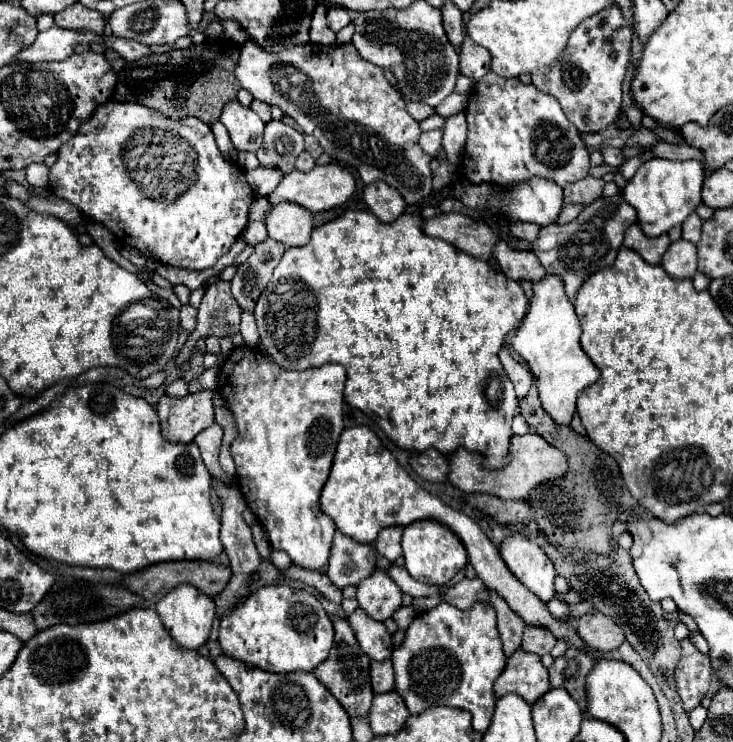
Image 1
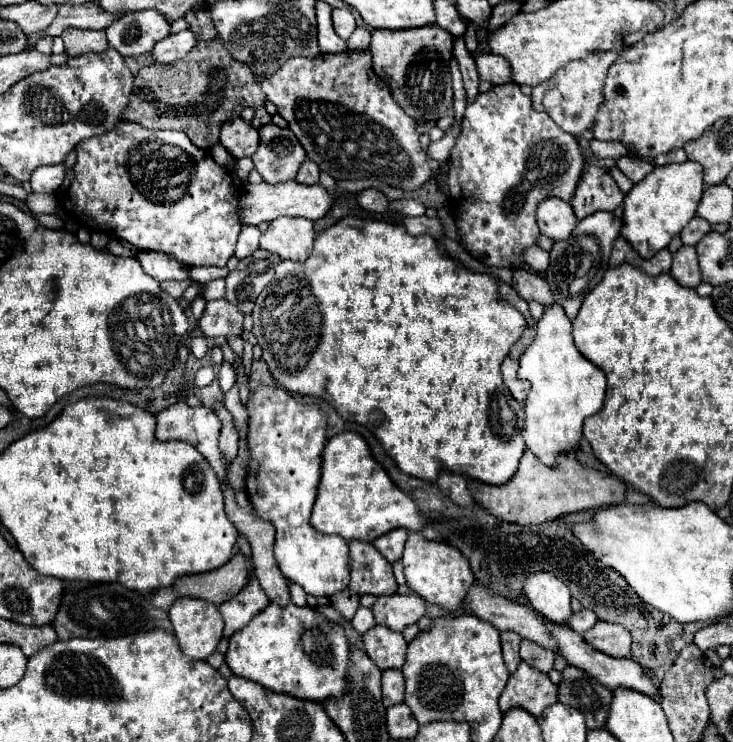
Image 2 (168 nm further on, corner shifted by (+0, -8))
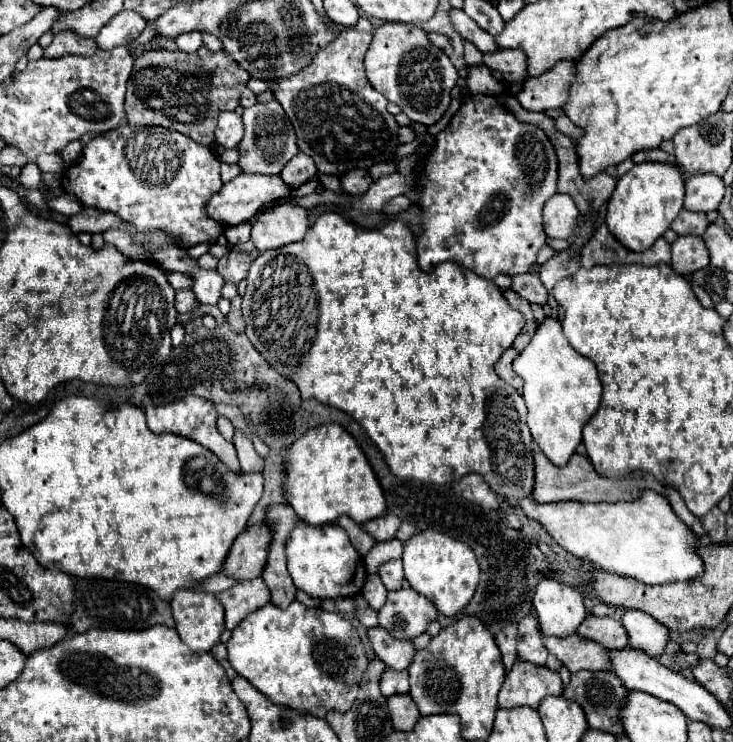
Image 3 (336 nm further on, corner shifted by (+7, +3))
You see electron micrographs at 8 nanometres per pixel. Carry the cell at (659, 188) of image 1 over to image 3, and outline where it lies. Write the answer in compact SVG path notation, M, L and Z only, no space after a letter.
M639 163L625 173L609 197L605 223L609 231L631 251L649 249L673 223L677 213L683 209L685 179L679 165L669 163Z

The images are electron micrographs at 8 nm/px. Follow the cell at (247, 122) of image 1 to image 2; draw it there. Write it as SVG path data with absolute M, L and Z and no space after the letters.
M242 118L230 120L220 130L220 144L238 160L244 156L252 156L258 148L258 130L252 128L250 122Z

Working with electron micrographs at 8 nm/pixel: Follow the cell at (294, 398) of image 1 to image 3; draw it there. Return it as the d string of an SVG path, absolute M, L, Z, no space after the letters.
M299 521L285 541L285 555L295 587L305 591L309 597L335 599L355 597L361 593L365 583L365 565L359 553L353 549L347 533L339 525L313 527Z

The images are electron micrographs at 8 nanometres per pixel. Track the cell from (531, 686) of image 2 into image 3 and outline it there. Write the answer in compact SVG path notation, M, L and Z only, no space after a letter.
M517 661L517 665L513 665L513 669L505 675L503 687L499 691L499 707L509 709L527 705L537 709L543 697L561 695L561 691L563 683L557 671Z

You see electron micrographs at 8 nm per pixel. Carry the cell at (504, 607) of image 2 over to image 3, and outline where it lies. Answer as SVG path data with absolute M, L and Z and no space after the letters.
M541 633L541 639L549 653L553 653L571 673L579 669L609 669L607 649L577 633L569 637L545 637Z

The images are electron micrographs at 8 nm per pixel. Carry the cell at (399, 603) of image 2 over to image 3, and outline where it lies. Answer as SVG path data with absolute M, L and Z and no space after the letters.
M411 587L389 591L385 605L379 609L379 625L397 639L413 639L425 633L435 617L435 605Z

